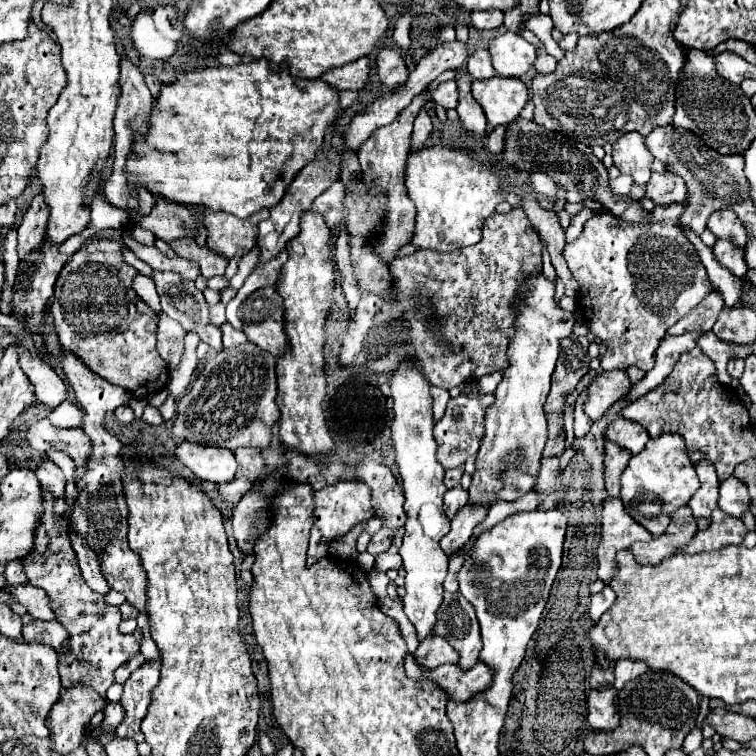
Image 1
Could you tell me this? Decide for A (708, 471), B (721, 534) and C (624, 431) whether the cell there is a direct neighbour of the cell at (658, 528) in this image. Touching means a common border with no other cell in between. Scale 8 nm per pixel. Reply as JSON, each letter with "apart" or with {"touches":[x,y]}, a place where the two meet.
{"A":{"touches":[699,484]},"B":"apart","C":{"touches":[641,450]}}

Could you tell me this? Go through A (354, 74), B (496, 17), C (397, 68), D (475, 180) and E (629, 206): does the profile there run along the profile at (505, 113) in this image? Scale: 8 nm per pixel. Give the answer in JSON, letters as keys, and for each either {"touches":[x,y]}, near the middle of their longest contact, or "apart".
{"A":"apart","B":"apart","C":"apart","D":"apart","E":{"touches":[512,121]}}

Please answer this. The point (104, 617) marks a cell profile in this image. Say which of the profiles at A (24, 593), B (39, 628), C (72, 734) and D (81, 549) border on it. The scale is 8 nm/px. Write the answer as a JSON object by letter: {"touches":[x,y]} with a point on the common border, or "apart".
{"A":{"touches":[45,593]},"B":{"touches":[67,633]},"C":{"touches":[90,686]},"D":{"touches":[80,568]}}

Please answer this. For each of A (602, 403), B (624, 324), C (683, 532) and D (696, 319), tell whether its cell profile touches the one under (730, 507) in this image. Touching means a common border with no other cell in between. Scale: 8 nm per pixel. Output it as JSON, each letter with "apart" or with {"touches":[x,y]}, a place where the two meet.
{"A":"apart","B":"apart","C":"apart","D":"apart"}

